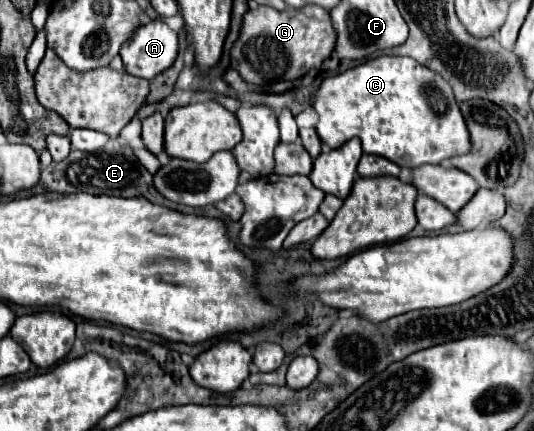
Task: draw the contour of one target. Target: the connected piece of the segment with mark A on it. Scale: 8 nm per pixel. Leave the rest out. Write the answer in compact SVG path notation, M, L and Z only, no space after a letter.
M162 19L150 21L122 45L120 57L130 75L154 79L174 65L178 57L178 35Z

